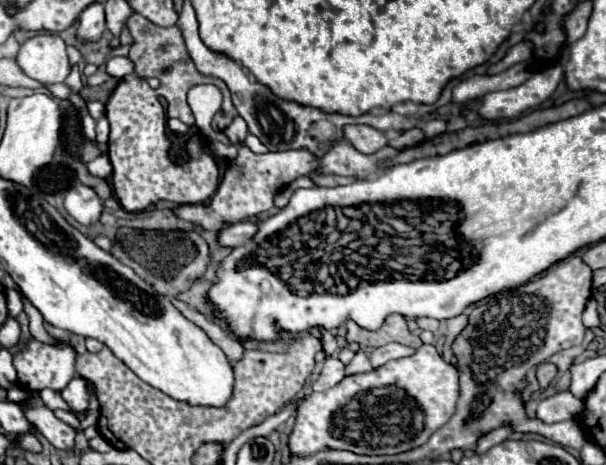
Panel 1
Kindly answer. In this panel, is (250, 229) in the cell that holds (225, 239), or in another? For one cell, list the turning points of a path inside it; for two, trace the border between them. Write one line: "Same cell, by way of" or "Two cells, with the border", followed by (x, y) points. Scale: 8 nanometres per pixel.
Same cell, by way of (237, 230)

